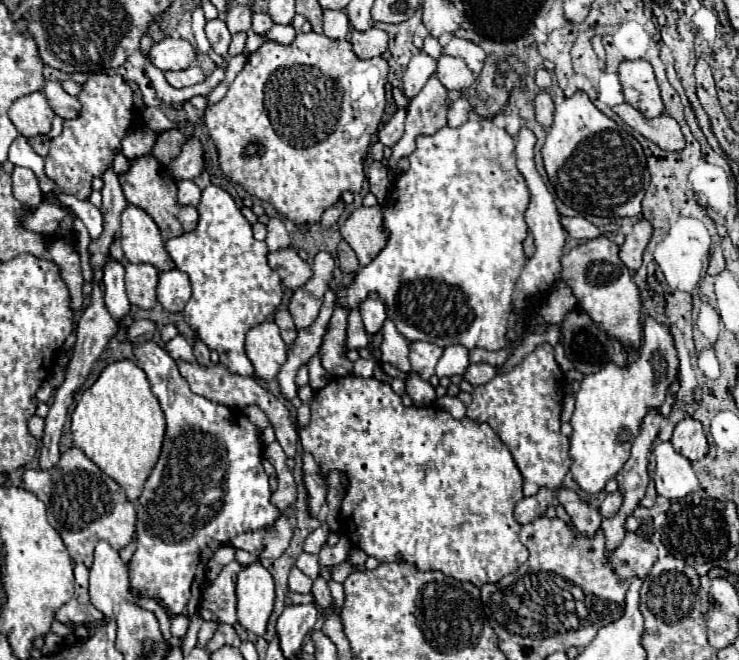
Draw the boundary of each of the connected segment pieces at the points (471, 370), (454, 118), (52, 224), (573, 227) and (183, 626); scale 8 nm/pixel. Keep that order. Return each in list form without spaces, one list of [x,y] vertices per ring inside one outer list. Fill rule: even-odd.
[[[470,364],[466,368],[466,372],[462,374],[462,380],[468,380],[472,386],[480,386],[482,382],[488,382],[492,376],[496,376],[494,366],[490,366],[490,364]]]
[[[458,98],[456,102],[452,102],[450,110],[448,110],[448,126],[456,128],[456,126],[464,124],[470,118],[470,110],[472,110],[472,106],[464,98]]]
[[[43,200],[43,202],[34,210],[32,216],[28,216],[24,220],[28,230],[40,232],[40,234],[54,234],[56,228],[60,226],[62,218],[66,218],[70,214],[68,208],[62,208],[58,204]]]
[[[578,216],[578,218],[562,218],[562,226],[564,230],[576,238],[576,240],[590,240],[590,238],[598,238],[598,228],[594,224],[590,224],[586,218]]]
[[[174,616],[172,622],[170,622],[170,630],[172,630],[172,636],[174,638],[184,638],[186,632],[188,632],[188,626],[190,626],[190,620],[186,616]]]

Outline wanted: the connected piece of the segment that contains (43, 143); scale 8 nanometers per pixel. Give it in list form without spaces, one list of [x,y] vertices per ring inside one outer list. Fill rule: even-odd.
[[[38,134],[38,136],[34,136],[34,138],[28,138],[28,144],[42,156],[42,158],[46,158],[46,154],[48,154],[48,150],[50,150],[50,138],[48,136],[42,136],[42,134]]]

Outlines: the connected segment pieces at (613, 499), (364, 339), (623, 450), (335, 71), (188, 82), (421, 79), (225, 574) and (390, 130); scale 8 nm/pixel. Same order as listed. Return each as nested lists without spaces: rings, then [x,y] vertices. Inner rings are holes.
[[[612,492],[612,494],[606,494],[604,502],[600,504],[600,514],[604,518],[612,518],[622,506],[622,494],[620,492]]]
[[[352,308],[348,312],[348,330],[346,330],[346,346],[348,348],[354,348],[354,350],[360,350],[360,348],[366,348],[370,342],[366,330],[364,330],[364,324],[362,324],[362,318],[360,318],[360,310],[358,308]]]
[[[648,316],[644,322],[644,344],[640,346],[640,356],[626,364],[624,368],[608,362],[600,372],[584,376],[580,392],[576,394],[576,410],[572,414],[572,436],[570,436],[570,472],[576,484],[590,494],[596,494],[604,484],[614,478],[626,460],[630,458],[630,448],[636,436],[640,434],[642,418],[646,410],[660,408],[668,396],[670,384],[678,376],[678,350],[672,334],[656,318]],[[660,352],[666,362],[666,378],[656,382],[652,368],[652,354]]]
[[[298,32],[288,46],[264,42],[248,56],[246,66],[238,72],[222,102],[206,108],[204,124],[218,148],[222,172],[248,194],[270,202],[292,222],[318,222],[324,210],[338,202],[342,192],[360,192],[362,188],[368,144],[378,130],[386,106],[386,76],[388,62],[384,58],[358,60],[348,40],[332,40],[316,32]],[[250,140],[264,144],[262,158],[242,158],[242,150]]]
[[[192,66],[192,68],[180,70],[180,72],[166,72],[164,76],[166,76],[168,84],[174,88],[188,88],[188,86],[194,86],[194,84],[206,80],[206,74],[202,72],[200,66]]]
[[[416,54],[402,78],[402,88],[404,88],[404,96],[406,98],[414,98],[422,86],[428,82],[428,78],[432,76],[432,72],[436,70],[436,60],[432,60],[428,54]]]
[[[232,560],[222,568],[218,578],[204,590],[202,594],[202,608],[212,610],[222,624],[236,624],[236,574],[242,570],[242,566]]]
[[[398,108],[396,114],[386,122],[386,126],[382,126],[378,130],[378,140],[384,146],[394,146],[400,138],[402,138],[402,130],[404,130],[404,118],[406,118],[406,108]]]

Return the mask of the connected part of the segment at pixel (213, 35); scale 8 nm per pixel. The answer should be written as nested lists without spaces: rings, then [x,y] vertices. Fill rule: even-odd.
[[[216,18],[206,22],[206,36],[212,44],[212,50],[224,58],[228,58],[228,47],[231,42],[231,34],[224,24],[224,20]]]

